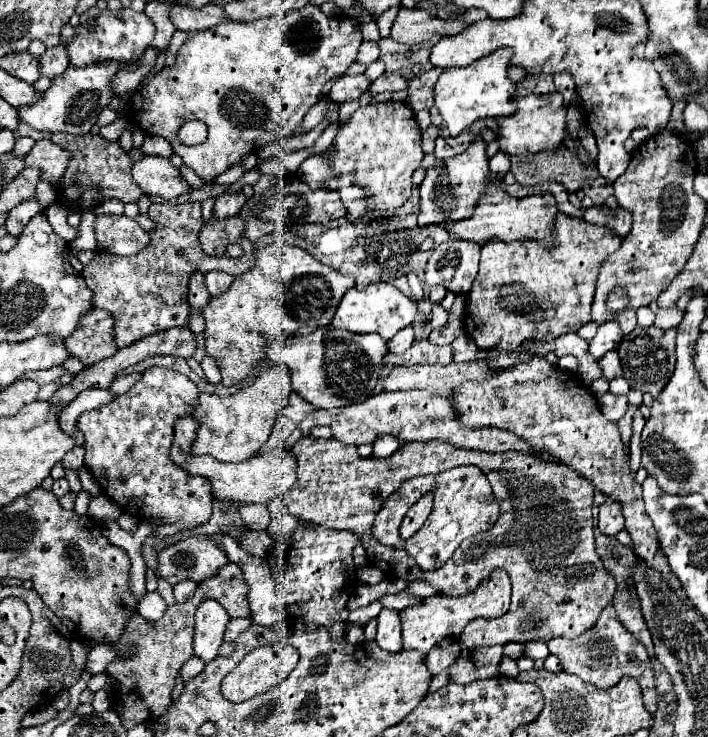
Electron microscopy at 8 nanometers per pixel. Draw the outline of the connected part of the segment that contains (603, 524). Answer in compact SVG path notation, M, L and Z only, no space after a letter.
M606 498L606 502L600 506L600 512L598 512L598 528L602 534L608 534L608 536L614 536L624 528L620 502L616 502L614 498Z

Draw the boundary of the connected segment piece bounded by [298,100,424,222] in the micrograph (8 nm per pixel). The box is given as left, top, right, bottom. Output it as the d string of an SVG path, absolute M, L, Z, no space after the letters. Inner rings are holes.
M390 100L370 104L358 108L348 122L340 124L334 138L336 156L332 164L326 164L322 156L314 154L300 164L298 176L312 188L338 190L346 208L346 218L356 222L366 210L394 210L408 200L412 172L424 158L420 138L416 118L404 102Z

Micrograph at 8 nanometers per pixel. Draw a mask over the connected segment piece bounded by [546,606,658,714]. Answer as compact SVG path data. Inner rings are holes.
M604 606L596 626L592 630L586 630L584 634L576 638L552 638L546 642L550 652L560 658L562 670L568 674L576 674L584 682L590 682L598 688L610 688L614 686L622 676L632 676L638 680L642 688L642 698L644 698L644 708L654 714L658 706L658 694L654 690L654 680L652 680L652 666L648 660L646 648L618 622L616 610L612 606Z

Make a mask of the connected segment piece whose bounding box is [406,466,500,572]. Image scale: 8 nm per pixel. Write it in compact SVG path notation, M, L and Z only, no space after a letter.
M458 466L452 470L440 472L436 476L438 476L438 482L436 482L436 490L432 492L434 508L432 508L426 524L420 528L420 532L416 532L412 538L408 538L410 548L406 550L424 572L438 570L440 566L444 566L444 562L460 546L462 534L474 536L482 530L488 530L500 514L500 508L494 500L490 484L476 466Z

